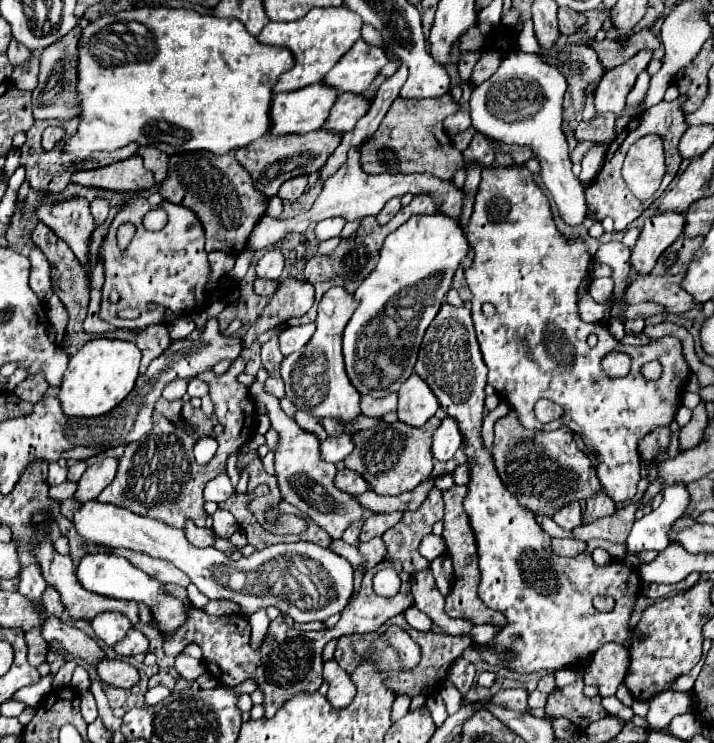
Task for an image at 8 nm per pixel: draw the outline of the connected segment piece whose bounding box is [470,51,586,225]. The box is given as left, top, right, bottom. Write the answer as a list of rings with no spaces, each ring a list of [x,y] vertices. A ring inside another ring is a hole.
[[[512,51],[502,59],[490,79],[472,89],[470,115],[476,131],[508,145],[530,145],[540,163],[540,177],[552,193],[560,215],[568,225],[578,225],[586,217],[586,199],[584,187],[572,175],[568,141],[562,131],[564,93],[566,79],[556,67],[548,65],[542,55]]]

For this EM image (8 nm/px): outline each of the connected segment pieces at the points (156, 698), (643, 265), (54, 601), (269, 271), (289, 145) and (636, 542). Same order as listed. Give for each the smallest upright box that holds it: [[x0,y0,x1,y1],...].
[[145,686,170,706],[630,211,686,275],[42,589,64,617],[256,247,284,279],[236,129,342,197],[626,483,690,553]]

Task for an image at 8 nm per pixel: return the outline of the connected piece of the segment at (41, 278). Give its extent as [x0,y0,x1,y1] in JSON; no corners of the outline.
[30,247,52,303]

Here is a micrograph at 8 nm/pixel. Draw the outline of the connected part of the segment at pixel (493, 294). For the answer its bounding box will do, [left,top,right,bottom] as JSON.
[466,167,690,503]

